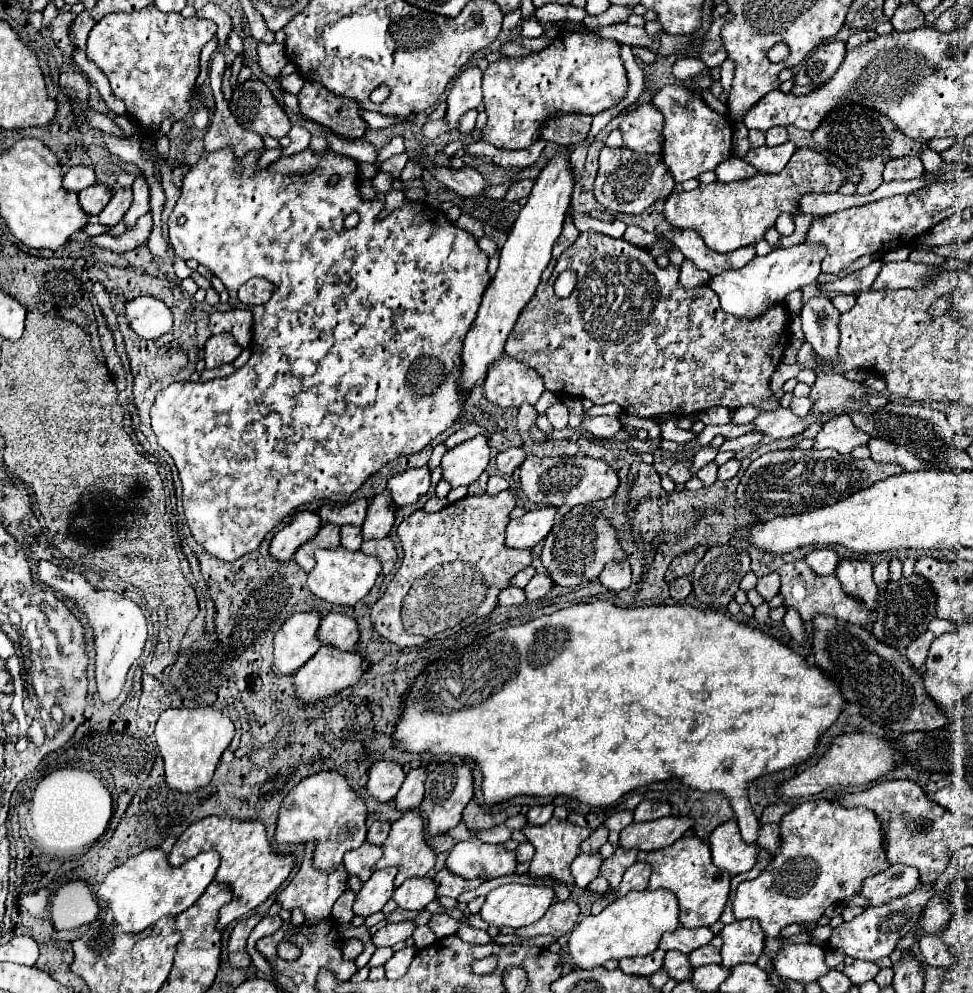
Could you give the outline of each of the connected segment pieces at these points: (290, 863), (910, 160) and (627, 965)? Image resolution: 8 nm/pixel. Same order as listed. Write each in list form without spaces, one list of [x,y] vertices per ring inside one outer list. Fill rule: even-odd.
[[[207,816],[193,822],[173,846],[169,854],[169,864],[181,866],[185,860],[205,850],[217,850],[221,854],[221,866],[217,870],[215,880],[229,884],[233,890],[233,900],[219,910],[219,922],[217,922],[219,930],[225,930],[233,920],[243,918],[247,912],[265,902],[269,894],[273,894],[287,880],[287,876],[295,866],[293,854],[279,854],[271,848],[265,824],[259,818],[237,820],[237,818]]]
[[[903,156],[903,158],[895,158],[887,162],[883,170],[883,178],[885,180],[911,180],[911,178],[921,176],[923,172],[925,168],[917,156]]]
[[[655,950],[647,956],[635,956],[635,958],[623,958],[619,960],[619,968],[625,974],[639,974],[639,976],[651,976],[653,972],[657,972],[663,966],[663,958],[665,952],[663,950]]]

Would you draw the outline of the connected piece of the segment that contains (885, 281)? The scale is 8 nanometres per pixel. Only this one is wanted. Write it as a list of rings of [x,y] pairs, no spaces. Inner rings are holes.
[[[889,262],[881,266],[873,282],[873,290],[893,290],[893,288],[921,288],[923,278],[929,274],[929,264],[915,264],[915,262]]]

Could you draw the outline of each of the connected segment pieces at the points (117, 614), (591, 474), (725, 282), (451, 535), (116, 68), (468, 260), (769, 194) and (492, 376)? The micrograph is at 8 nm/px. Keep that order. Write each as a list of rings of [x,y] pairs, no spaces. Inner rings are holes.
[[[47,560],[39,562],[39,578],[45,584],[49,584],[51,588],[57,588],[65,596],[73,598],[77,602],[79,610],[87,616],[89,624],[93,626],[95,648],[97,648],[97,656],[95,656],[97,692],[99,692],[99,698],[103,702],[113,702],[119,696],[119,692],[125,684],[125,676],[127,676],[131,664],[141,656],[145,640],[151,638],[151,632],[149,632],[151,628],[147,624],[147,618],[143,616],[141,608],[133,600],[123,598],[123,596],[119,596],[115,592],[109,592],[109,590],[99,592],[81,574],[59,568],[59,566],[55,566]]]
[[[533,454],[519,468],[523,492],[527,498],[539,506],[577,506],[583,502],[609,498],[617,486],[617,472],[603,460],[595,460],[589,456],[563,456],[563,458],[537,458]]]
[[[799,244],[789,248],[777,248],[767,256],[753,258],[743,270],[723,272],[711,278],[709,286],[717,292],[721,300],[721,308],[725,314],[733,314],[739,318],[755,318],[763,312],[767,312],[777,300],[783,302],[791,290],[797,290],[805,284],[811,284],[821,274],[821,262],[825,258],[827,250],[819,244]]]
[[[505,490],[495,496],[465,496],[453,504],[447,504],[439,512],[425,512],[423,508],[413,512],[407,520],[397,528],[397,536],[403,544],[403,562],[393,580],[389,582],[385,594],[377,600],[371,610],[371,620],[375,630],[387,638],[389,642],[407,648],[421,646],[433,638],[447,638],[455,632],[473,624],[477,618],[487,616],[497,606],[497,596],[503,588],[509,586],[511,578],[531,564],[531,550],[515,550],[505,546],[505,528],[509,522],[509,514],[515,508],[515,496]]]
[[[153,4],[135,12],[117,12],[101,18],[87,38],[87,58],[109,78],[115,98],[121,98],[131,118],[147,118],[147,136],[155,134],[165,118],[179,120],[199,104],[193,86],[199,74],[201,48],[215,36],[215,24],[203,18],[183,18],[159,12]]]
[[[223,148],[223,150],[217,150],[217,152],[203,152],[201,158],[197,160],[197,164],[189,166],[189,172],[187,172],[185,178],[183,178],[181,198],[179,198],[175,210],[173,210],[171,216],[169,216],[169,246],[171,246],[171,250],[173,250],[177,256],[181,256],[183,260],[195,258],[201,266],[209,268],[209,270],[225,284],[225,288],[227,288],[227,292],[229,292],[229,304],[231,304],[233,308],[251,310],[251,314],[253,314],[251,358],[249,358],[249,362],[247,362],[243,368],[235,370],[231,376],[225,376],[225,378],[215,378],[215,380],[209,380],[209,382],[201,382],[201,380],[199,380],[199,382],[189,382],[189,380],[187,380],[187,382],[173,382],[171,386],[167,386],[165,390],[161,390],[161,392],[157,394],[155,404],[153,404],[153,408],[151,408],[153,432],[157,434],[159,444],[171,454],[171,458],[175,460],[175,466],[177,466],[177,470],[179,470],[179,478],[181,478],[181,486],[183,486],[183,508],[185,508],[185,516],[187,516],[187,524],[189,524],[189,528],[191,528],[191,534],[195,536],[195,540],[197,540],[209,554],[213,554],[213,556],[217,556],[217,558],[223,558],[223,560],[227,560],[227,562],[233,562],[233,560],[237,560],[239,556],[257,550],[259,544],[261,544],[261,540],[265,538],[265,534],[267,534],[269,530],[273,530],[291,510],[295,510],[295,508],[299,508],[299,506],[303,506],[303,504],[307,504],[307,502],[321,500],[321,498],[323,498],[323,500],[329,500],[329,502],[331,502],[331,500],[333,500],[333,502],[347,502],[347,498],[349,498],[355,490],[359,490],[359,486],[361,486],[371,474],[379,472],[389,460],[399,458],[399,456],[403,456],[403,454],[413,454],[413,452],[423,450],[435,436],[439,436],[439,434],[445,432],[449,426],[453,426],[453,422],[461,416],[463,404],[465,404],[465,398],[467,398],[467,394],[465,394],[463,390],[459,390],[459,378],[461,378],[461,342],[463,342],[465,334],[469,332],[469,328],[471,328],[471,324],[473,324],[473,320],[475,320],[475,316],[477,316],[477,308],[479,308],[479,304],[481,304],[483,290],[485,290],[485,288],[489,286],[489,282],[491,282],[491,276],[489,276],[489,272],[487,272],[489,256],[477,246],[477,240],[475,240],[469,232],[457,228],[457,226],[443,214],[443,210],[433,208],[433,206],[427,204],[427,202],[411,202],[411,200],[405,200],[405,204],[403,204],[399,210],[393,210],[385,220],[377,222],[377,214],[381,212],[381,202],[379,202],[379,200],[363,200],[363,198],[361,198],[361,192],[359,192],[359,170],[357,170],[357,162],[355,162],[353,158],[347,158],[347,156],[343,156],[343,154],[335,154],[335,152],[331,152],[331,150],[327,150],[325,154],[319,154],[319,152],[313,152],[313,150],[307,148],[307,150],[297,152],[297,154],[293,154],[293,156],[279,158],[279,160],[275,160],[273,164],[269,164],[267,168],[263,168],[263,170],[257,170],[257,160],[259,160],[261,154],[263,154],[263,150],[253,150],[251,154],[247,154],[247,156],[241,160],[243,174],[237,176],[235,170],[233,170],[233,168],[235,168],[233,150]],[[331,176],[337,176],[337,178],[339,178],[337,184],[333,184],[333,186],[329,184]],[[351,212],[357,212],[357,214],[361,216],[361,220],[359,220],[359,224],[357,224],[355,228],[345,230],[345,228],[343,228],[343,220],[345,220],[345,216],[349,216]],[[177,216],[185,216],[185,218],[187,218],[183,226],[177,224]],[[253,276],[263,276],[265,280],[273,282],[273,286],[275,286],[271,300],[269,300],[267,304],[263,304],[263,306],[245,306],[245,304],[241,304],[241,302],[237,300],[237,288],[239,288],[241,284],[245,284],[245,280],[249,280],[249,278],[253,278]]]
[[[797,148],[789,164],[779,174],[755,174],[747,180],[737,182],[713,182],[699,184],[691,192],[673,192],[665,202],[665,218],[671,226],[693,228],[701,234],[707,248],[715,252],[733,252],[743,246],[753,246],[763,240],[765,232],[775,226],[781,212],[795,218],[799,198],[805,194],[833,194],[849,178],[847,170],[841,170],[829,162],[823,154],[811,148]]]
[[[503,354],[489,370],[485,380],[485,398],[497,406],[533,404],[545,392],[541,376],[521,364],[519,360]]]

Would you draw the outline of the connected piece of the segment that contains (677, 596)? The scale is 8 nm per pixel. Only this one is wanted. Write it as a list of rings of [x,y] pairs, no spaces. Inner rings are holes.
[[[681,576],[677,578],[673,584],[671,584],[671,598],[677,600],[677,602],[683,602],[689,594],[691,594],[691,582],[687,576]]]

